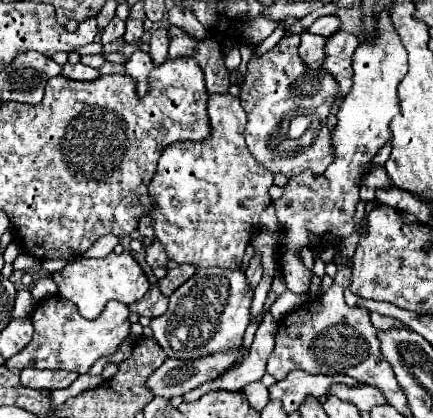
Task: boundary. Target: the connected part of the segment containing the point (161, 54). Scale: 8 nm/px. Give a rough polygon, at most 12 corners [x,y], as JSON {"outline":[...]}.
{"outline":[[168,26],[150,36],[150,58],[162,64],[168,58]]}

